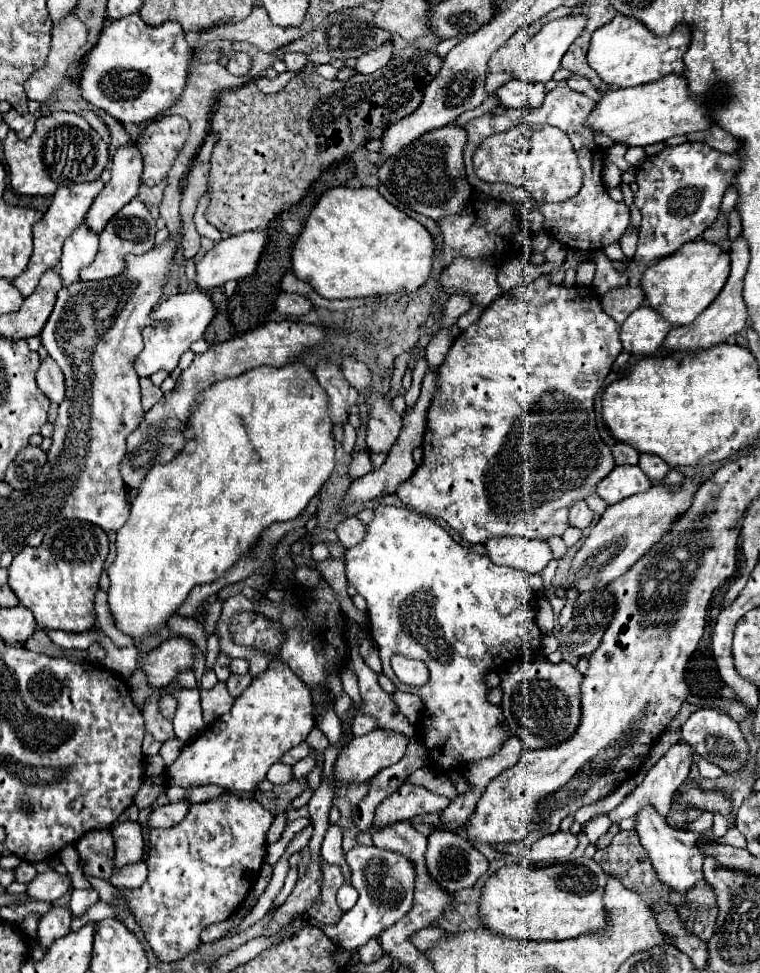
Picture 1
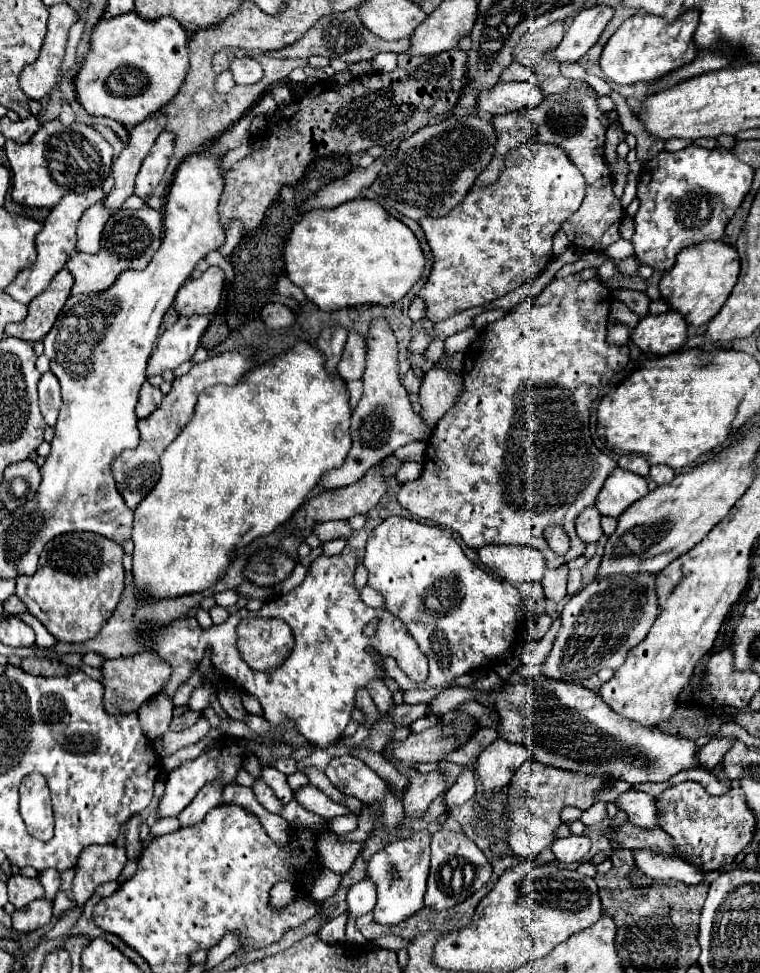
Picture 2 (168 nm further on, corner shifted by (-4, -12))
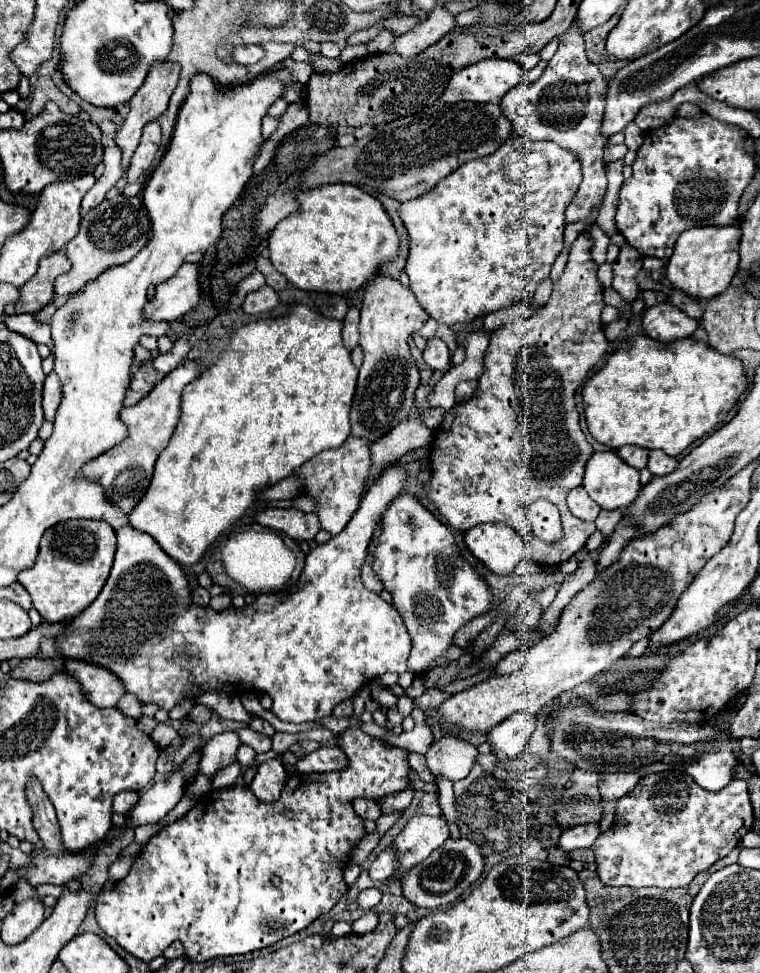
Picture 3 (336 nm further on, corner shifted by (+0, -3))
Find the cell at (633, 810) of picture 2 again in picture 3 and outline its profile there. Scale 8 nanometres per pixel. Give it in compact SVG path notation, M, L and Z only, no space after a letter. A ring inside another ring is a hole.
M601 774L599 792L603 802L619 802L639 784L637 774Z

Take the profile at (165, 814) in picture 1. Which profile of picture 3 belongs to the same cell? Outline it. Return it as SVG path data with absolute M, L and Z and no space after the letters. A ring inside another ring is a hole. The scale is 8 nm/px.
M221 732L215 734L203 748L201 752L201 764L199 764L199 774L207 778L215 778L215 774L235 762L237 748L241 746L239 738L235 732Z

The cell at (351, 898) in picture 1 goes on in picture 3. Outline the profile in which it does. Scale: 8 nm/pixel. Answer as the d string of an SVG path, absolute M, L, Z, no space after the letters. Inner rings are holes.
M383 850L369 866L369 878L373 882L385 882L393 874L393 850Z

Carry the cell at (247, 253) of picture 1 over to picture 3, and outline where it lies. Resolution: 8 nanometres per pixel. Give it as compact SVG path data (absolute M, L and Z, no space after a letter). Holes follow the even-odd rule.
M183 264L169 282L157 286L153 300L145 306L147 318L171 322L195 310L201 298L199 268L199 264Z

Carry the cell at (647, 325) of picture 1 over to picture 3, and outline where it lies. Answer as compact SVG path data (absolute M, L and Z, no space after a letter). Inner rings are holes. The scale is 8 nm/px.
M663 302L645 310L641 326L649 338L659 342L673 342L691 336L697 328L697 320L689 318L677 306Z

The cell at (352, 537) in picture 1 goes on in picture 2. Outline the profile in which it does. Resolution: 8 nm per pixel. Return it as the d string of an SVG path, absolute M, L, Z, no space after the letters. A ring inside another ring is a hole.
M325 521L313 529L313 535L317 535L325 543L337 537L351 537L353 529L347 525L347 521Z

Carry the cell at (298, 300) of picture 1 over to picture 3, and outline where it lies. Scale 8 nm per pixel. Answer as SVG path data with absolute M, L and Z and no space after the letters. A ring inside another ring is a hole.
M263 286L261 290L249 292L243 302L243 310L247 314L261 314L271 312L279 304L279 294L271 286Z

